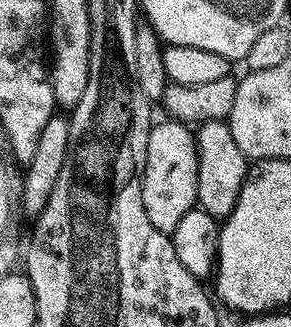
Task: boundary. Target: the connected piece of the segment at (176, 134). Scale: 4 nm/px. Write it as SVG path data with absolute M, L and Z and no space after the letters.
M171 119L163 120L153 124L148 136L142 174L142 203L150 223L154 223L158 231L171 235L182 215L189 213L197 204L198 157L193 130L187 124Z

